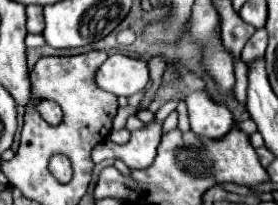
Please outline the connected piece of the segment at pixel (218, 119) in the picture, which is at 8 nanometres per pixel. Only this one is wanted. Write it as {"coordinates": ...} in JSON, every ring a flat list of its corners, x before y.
{"coordinates":[[205,89,189,93,185,101,189,107,189,119,191,119,193,133,219,139,231,129,233,125,231,111,227,109,225,103,215,103]]}

